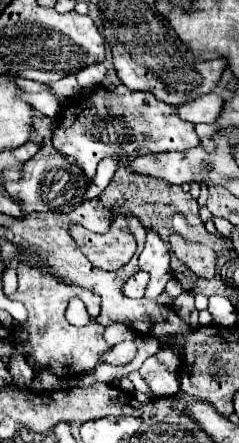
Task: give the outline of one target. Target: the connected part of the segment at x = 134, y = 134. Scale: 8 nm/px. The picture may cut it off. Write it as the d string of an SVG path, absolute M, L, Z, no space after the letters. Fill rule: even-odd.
M102 85L96 87L90 99L82 95L72 99L72 105L62 111L62 119L58 119L58 129L52 137L52 143L58 151L68 157L74 157L78 165L84 169L86 177L94 179L96 165L104 155L112 153L130 153L126 139L142 139L142 135L150 135L154 143L162 143L162 151L188 151L198 147L200 139L194 131L192 123L186 123L176 107L158 101L150 91L132 91L124 85Z

